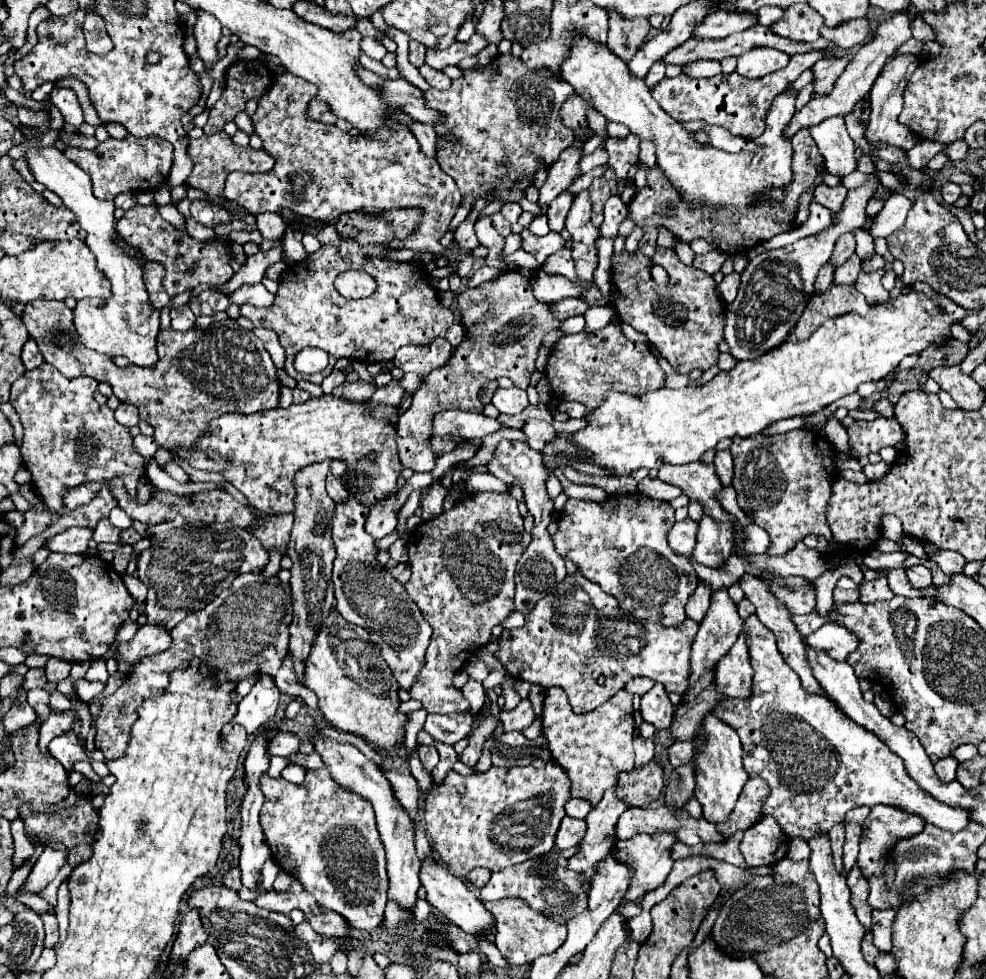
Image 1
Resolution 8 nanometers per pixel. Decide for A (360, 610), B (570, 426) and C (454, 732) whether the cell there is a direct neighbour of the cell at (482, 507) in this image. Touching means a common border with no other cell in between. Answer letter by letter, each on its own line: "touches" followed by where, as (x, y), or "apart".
A: touches (428, 624)
B: apart
C: touches (447, 713)

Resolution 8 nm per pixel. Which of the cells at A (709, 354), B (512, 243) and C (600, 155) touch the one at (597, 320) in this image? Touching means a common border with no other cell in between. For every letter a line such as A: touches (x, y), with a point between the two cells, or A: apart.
A: touches (614, 307)
B: apart
C: apart

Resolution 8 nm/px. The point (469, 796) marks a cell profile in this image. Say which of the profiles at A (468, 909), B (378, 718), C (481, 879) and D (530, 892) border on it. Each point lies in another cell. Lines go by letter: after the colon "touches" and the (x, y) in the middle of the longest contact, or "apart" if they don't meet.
A: touches (451, 870)
B: apart
C: touches (478, 866)
D: touches (521, 862)

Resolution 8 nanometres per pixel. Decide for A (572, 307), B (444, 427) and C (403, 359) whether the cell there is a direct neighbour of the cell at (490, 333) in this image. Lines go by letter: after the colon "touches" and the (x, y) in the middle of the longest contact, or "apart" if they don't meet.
A: touches (556, 313)
B: touches (450, 409)
C: touches (442, 365)

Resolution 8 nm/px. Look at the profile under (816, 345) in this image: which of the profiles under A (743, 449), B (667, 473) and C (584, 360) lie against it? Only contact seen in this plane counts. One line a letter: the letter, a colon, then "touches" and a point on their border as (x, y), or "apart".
A: touches (745, 437)
B: touches (677, 464)
C: touches (624, 392)

